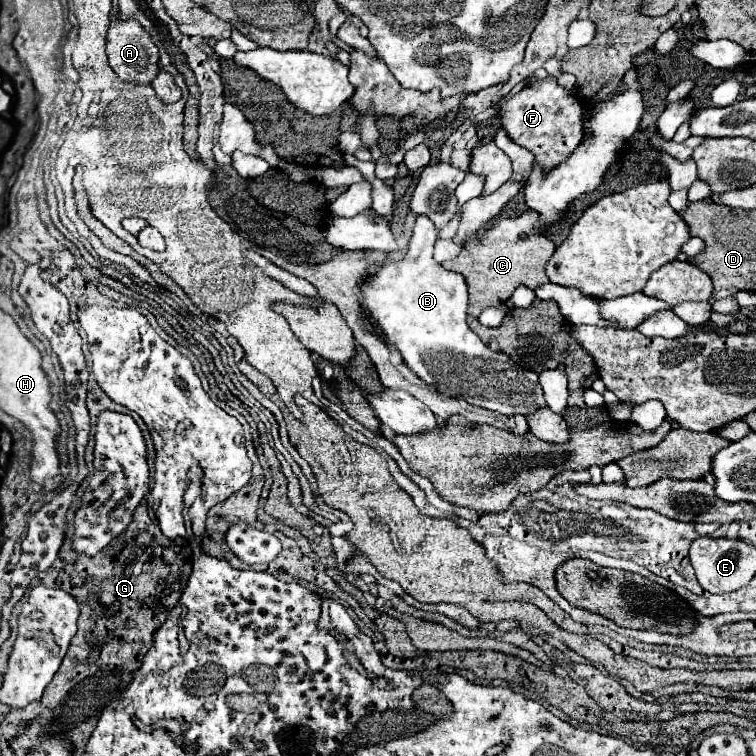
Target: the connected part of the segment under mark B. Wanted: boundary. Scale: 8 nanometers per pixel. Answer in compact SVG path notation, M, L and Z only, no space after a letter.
M418 215L410 251L398 263L376 267L362 283L366 331L378 329L404 357L406 365L440 393L502 415L530 415L546 407L538 375L520 369L504 353L486 347L466 325L468 291L464 277L434 261L438 229L426 215Z

